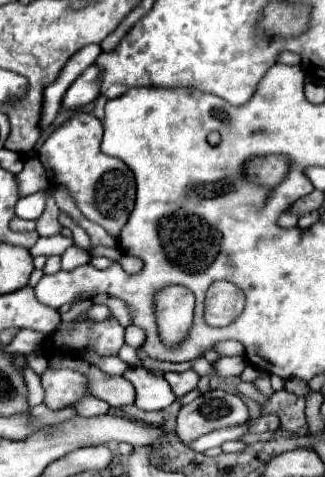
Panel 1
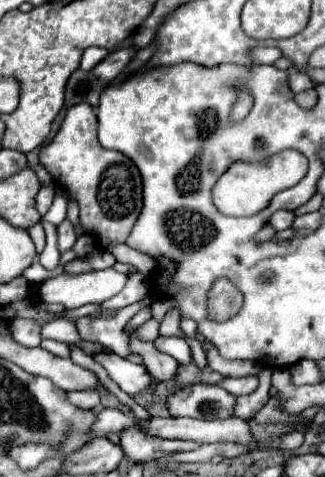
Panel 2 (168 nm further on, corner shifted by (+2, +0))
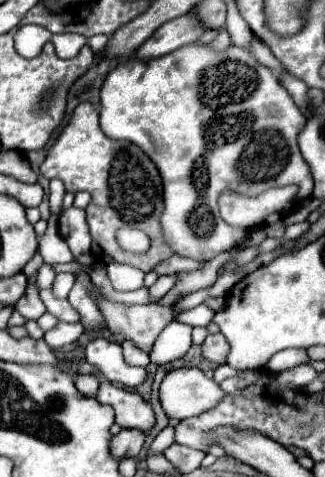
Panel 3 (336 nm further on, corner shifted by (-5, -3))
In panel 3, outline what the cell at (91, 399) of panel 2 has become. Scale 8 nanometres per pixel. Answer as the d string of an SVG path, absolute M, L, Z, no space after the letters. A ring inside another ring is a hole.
M76 374L76 378L74 378L74 384L76 384L76 388L84 394L84 396L96 396L96 392L98 392L98 378L96 376L92 376L92 374Z

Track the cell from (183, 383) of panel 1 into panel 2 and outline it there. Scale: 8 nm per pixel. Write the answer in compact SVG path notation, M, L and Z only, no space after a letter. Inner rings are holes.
M127 331L127 335L131 337L133 353L139 353L143 357L143 365L149 369L153 379L171 381L177 375L179 363L171 355L165 355L165 353L157 351L157 347L153 343L143 343L143 341L135 339L133 331Z

